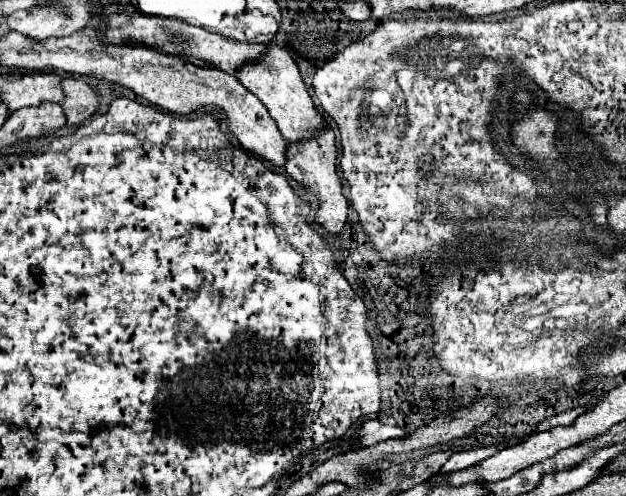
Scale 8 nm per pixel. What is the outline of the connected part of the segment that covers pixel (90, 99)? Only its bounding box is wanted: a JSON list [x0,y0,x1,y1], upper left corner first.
[62,77,100,125]

